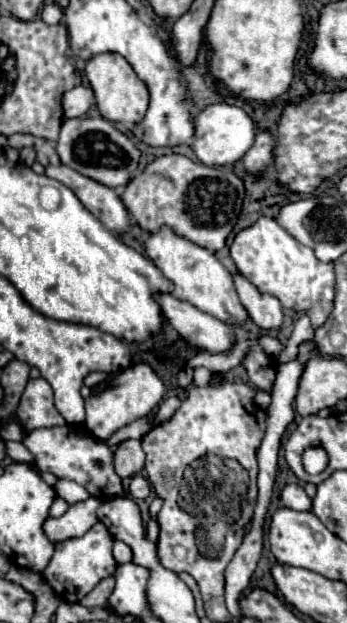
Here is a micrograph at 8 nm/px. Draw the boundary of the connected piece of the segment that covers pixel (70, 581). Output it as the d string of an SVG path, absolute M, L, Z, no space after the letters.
M100 521L86 535L76 537L76 539L68 539L64 543L56 543L54 557L50 559L48 567L42 573L46 583L58 593L60 599L70 601L70 603L78 603L102 579L116 573L118 563L116 563L116 559L112 555L112 543L114 543L112 535L108 535L108 529Z

